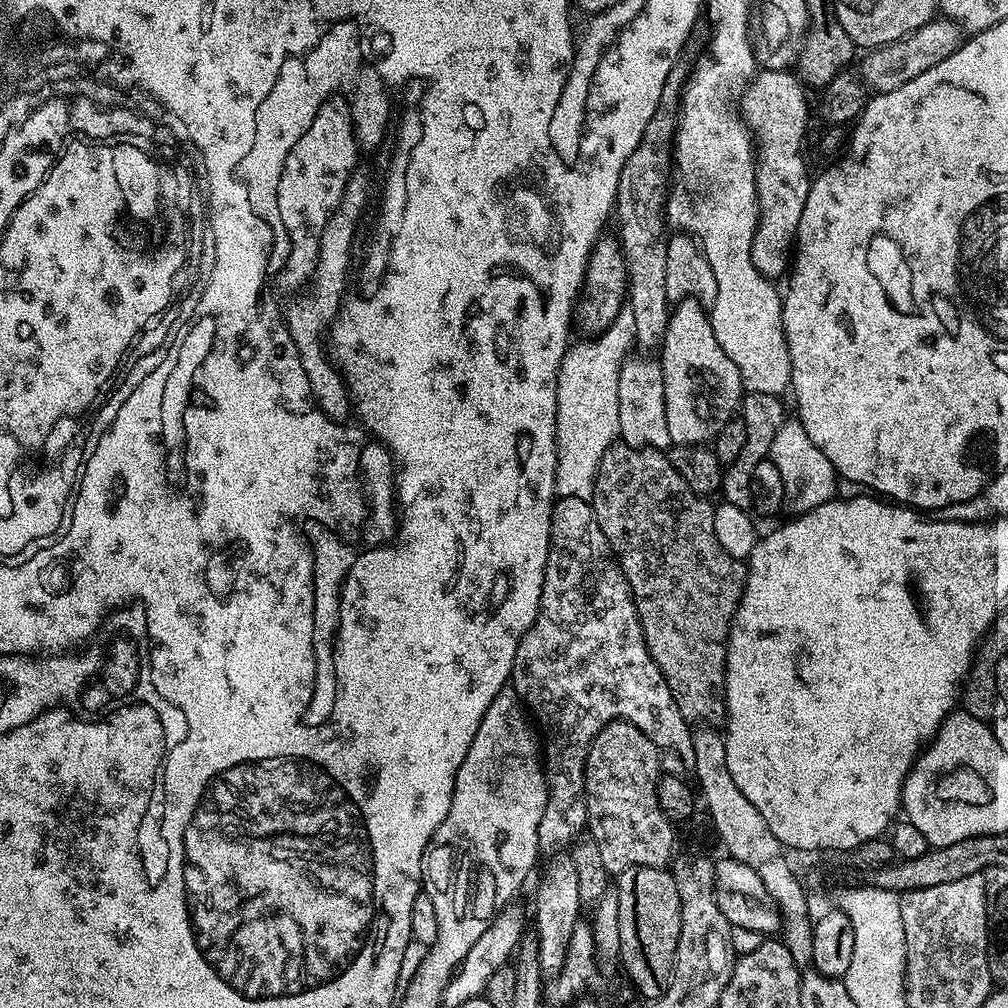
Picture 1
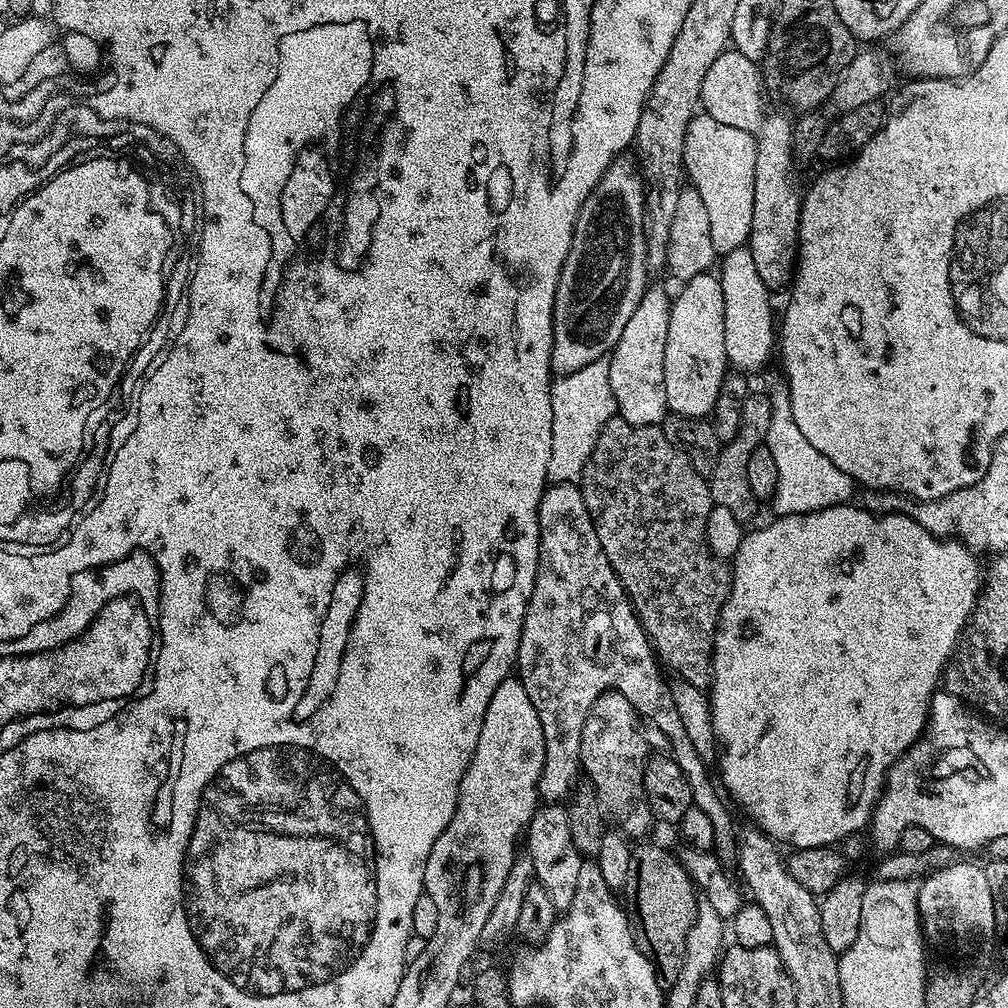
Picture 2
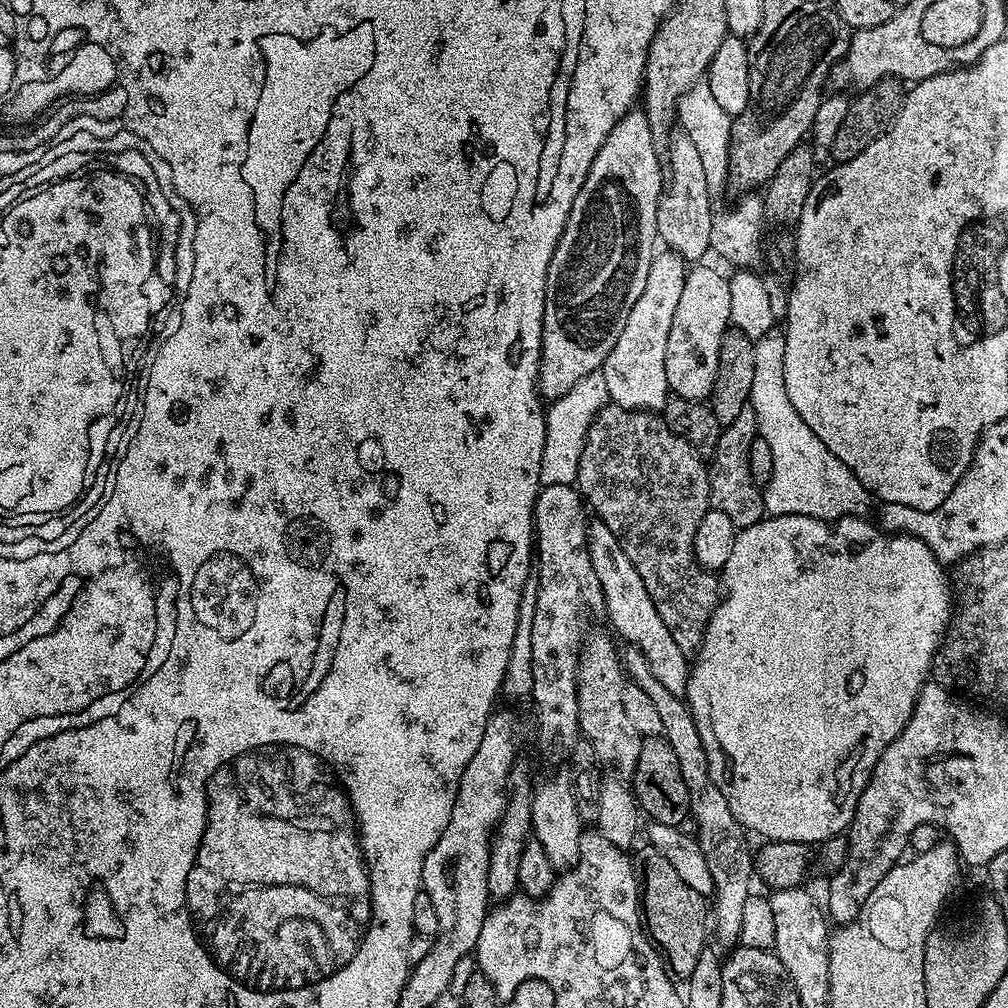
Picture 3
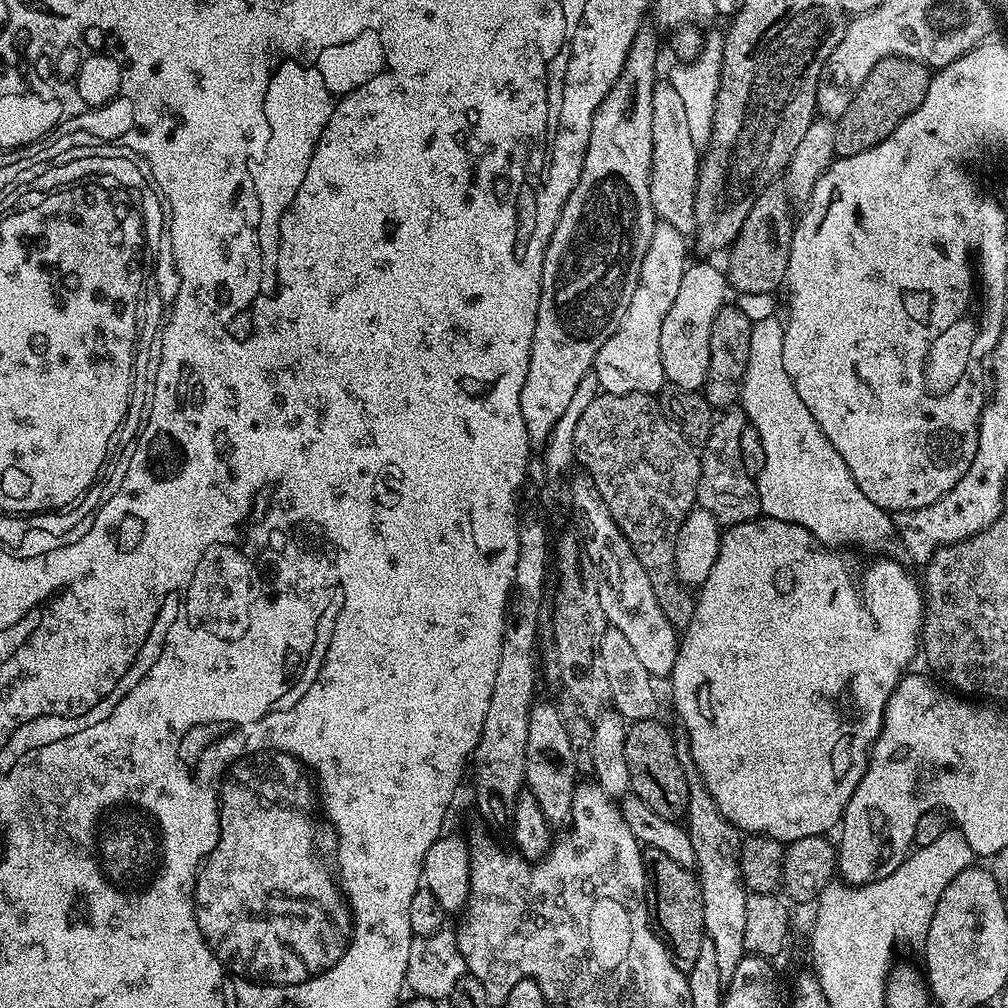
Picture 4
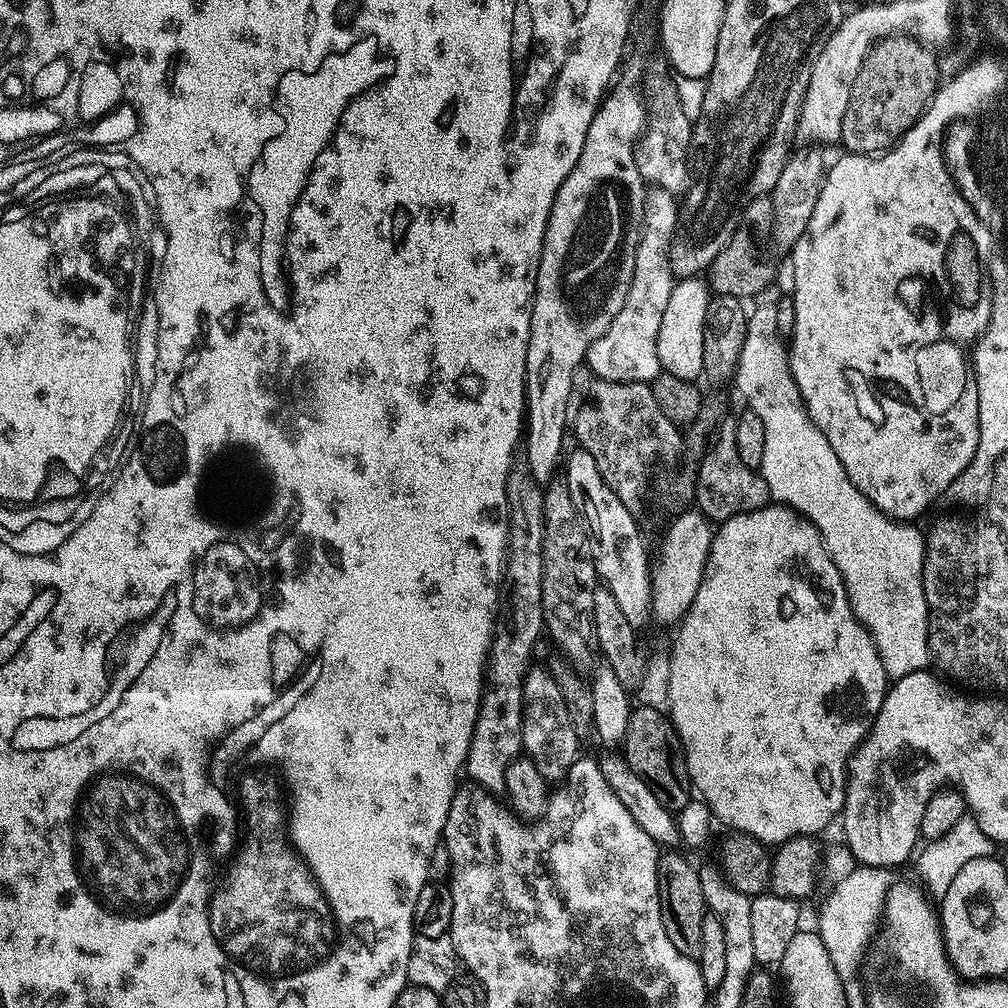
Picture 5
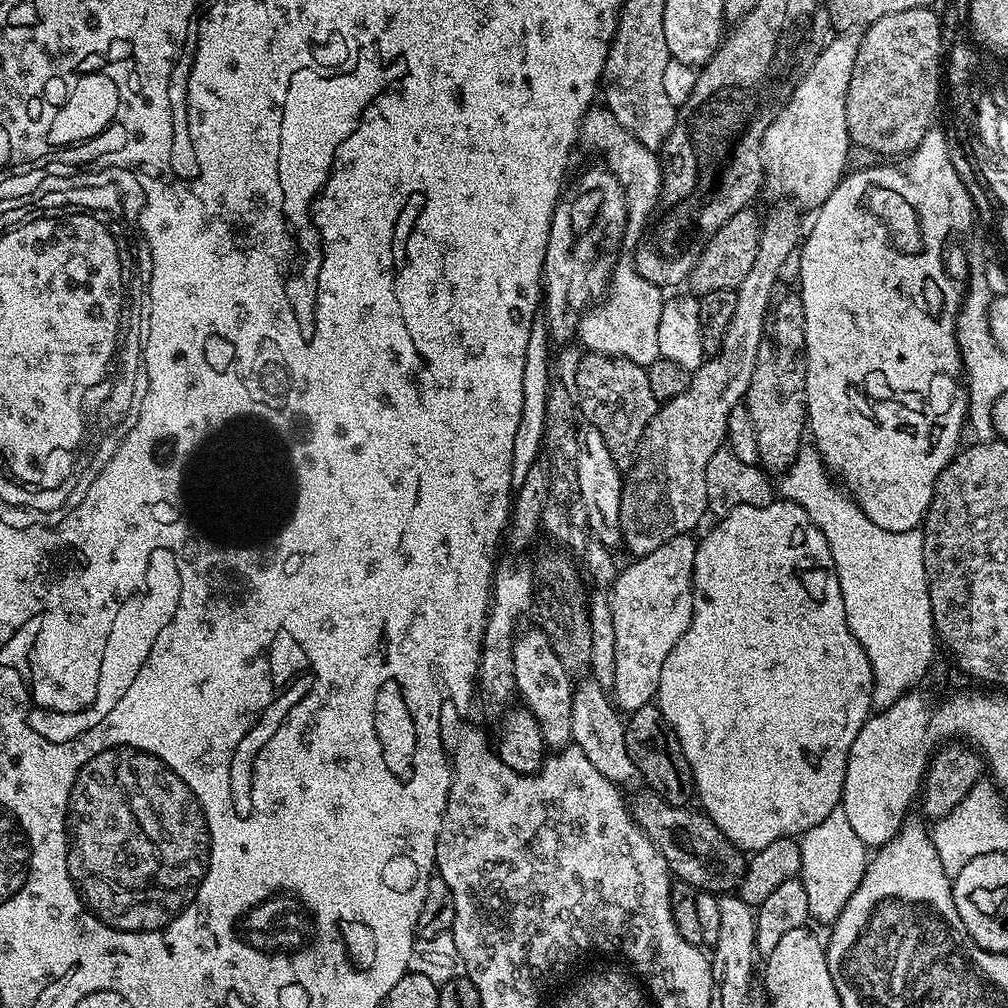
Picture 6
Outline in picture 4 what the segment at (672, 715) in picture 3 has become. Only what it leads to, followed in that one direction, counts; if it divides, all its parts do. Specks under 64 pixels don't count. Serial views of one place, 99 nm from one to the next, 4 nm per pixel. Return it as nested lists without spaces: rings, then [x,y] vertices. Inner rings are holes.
[[[677,739],[676,749],[678,762],[682,762],[682,770],[686,770],[686,782],[690,786],[686,827],[690,842],[694,842],[695,871],[698,873],[704,899],[704,931],[707,939],[714,942],[714,950],[718,953],[718,968],[722,974],[722,980],[727,984],[732,980],[738,962],[747,951],[745,946],[746,898],[750,893],[744,887],[744,877],[740,875],[742,833],[718,810],[692,757],[688,740]]]

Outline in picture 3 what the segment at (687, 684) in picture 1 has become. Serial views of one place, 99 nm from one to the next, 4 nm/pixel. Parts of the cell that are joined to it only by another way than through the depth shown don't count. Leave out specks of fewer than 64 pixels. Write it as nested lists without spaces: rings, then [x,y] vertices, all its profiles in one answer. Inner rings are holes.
[[[611,402],[592,422],[582,446],[575,487],[600,520],[620,540],[621,548],[642,578],[650,598],[656,604],[666,630],[670,630],[678,650],[686,654],[700,651],[708,619],[716,609],[722,594],[721,585],[711,571],[702,570],[696,563],[692,543],[704,515],[710,511],[710,482],[705,461],[678,434],[670,430],[663,415],[655,411],[626,409]]]

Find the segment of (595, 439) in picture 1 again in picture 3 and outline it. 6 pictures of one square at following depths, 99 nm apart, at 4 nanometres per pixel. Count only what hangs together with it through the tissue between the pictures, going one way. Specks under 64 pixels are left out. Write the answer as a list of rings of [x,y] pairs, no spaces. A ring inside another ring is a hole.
[[[601,371],[586,374],[586,378],[578,378],[574,386],[566,394],[547,405],[544,418],[544,449],[542,450],[542,466],[540,467],[541,485],[559,484],[575,485],[578,474],[578,462],[582,458],[582,446],[590,428],[590,422],[609,403],[606,379]]]

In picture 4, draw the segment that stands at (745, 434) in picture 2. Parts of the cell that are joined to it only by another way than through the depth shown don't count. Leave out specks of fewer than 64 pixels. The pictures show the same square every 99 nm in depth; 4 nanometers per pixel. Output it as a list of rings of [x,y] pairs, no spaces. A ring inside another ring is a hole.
[[[739,406],[725,408],[713,419],[710,438],[699,449],[700,477],[696,491],[697,505],[710,514],[721,526],[745,524],[761,515],[756,481],[742,463],[742,430],[749,427],[744,409]]]

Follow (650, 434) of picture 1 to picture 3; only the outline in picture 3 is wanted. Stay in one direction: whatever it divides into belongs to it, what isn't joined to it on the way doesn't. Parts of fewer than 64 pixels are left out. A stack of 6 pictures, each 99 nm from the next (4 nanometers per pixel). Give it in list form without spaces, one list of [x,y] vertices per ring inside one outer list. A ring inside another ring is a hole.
[[[663,251],[653,255],[646,276],[648,288],[643,288],[638,301],[631,307],[626,326],[611,348],[612,360],[606,357],[601,368],[601,372],[608,372],[608,376],[603,376],[604,379],[616,380],[616,384],[612,384],[612,388],[616,388],[616,396],[611,396],[609,401],[626,409],[658,412],[663,409],[670,395],[665,370],[666,339],[682,296],[687,267],[676,252]],[[612,368],[616,368],[616,372],[612,372]]]

